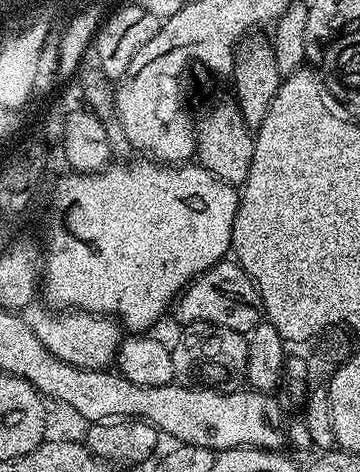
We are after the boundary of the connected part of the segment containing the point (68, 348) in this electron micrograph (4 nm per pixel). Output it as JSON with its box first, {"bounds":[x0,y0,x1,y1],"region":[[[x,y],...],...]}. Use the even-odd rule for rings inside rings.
{"bounds":[20,301,124,370],"region":[[[35,301],[21,309],[20,316],[26,327],[36,335],[36,339],[51,355],[79,369],[107,370],[115,362],[124,338],[121,324],[115,318],[86,313],[84,310],[53,310]]]}

